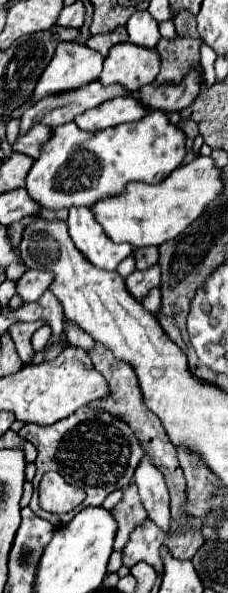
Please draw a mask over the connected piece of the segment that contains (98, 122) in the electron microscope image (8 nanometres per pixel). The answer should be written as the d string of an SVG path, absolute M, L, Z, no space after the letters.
M131 96L111 98L103 104L99 104L97 108L91 108L89 112L77 116L75 124L83 130L95 132L95 130L103 130L103 128L109 128L115 124L141 120L147 114L149 114L149 110L137 98L131 98Z

